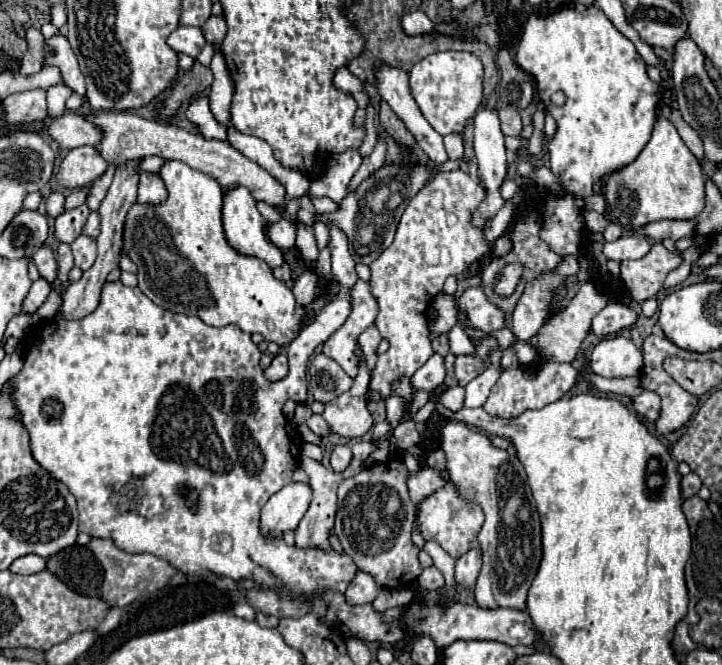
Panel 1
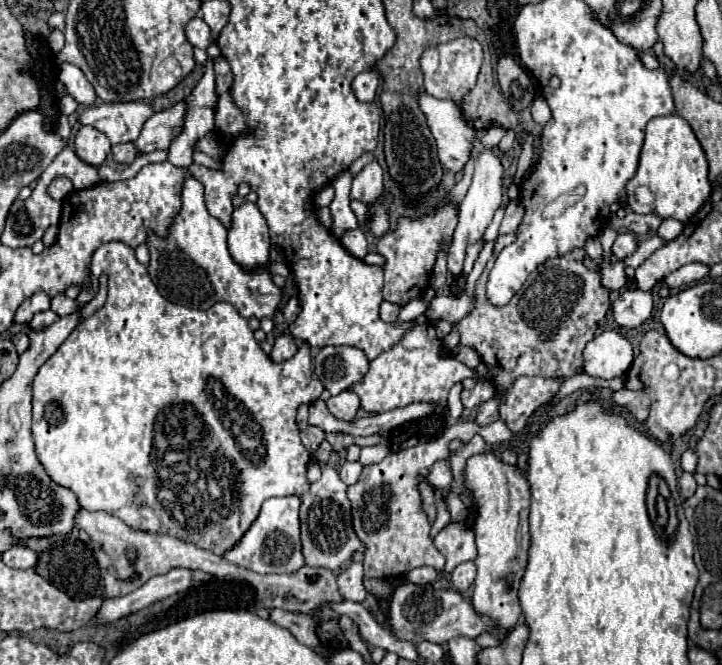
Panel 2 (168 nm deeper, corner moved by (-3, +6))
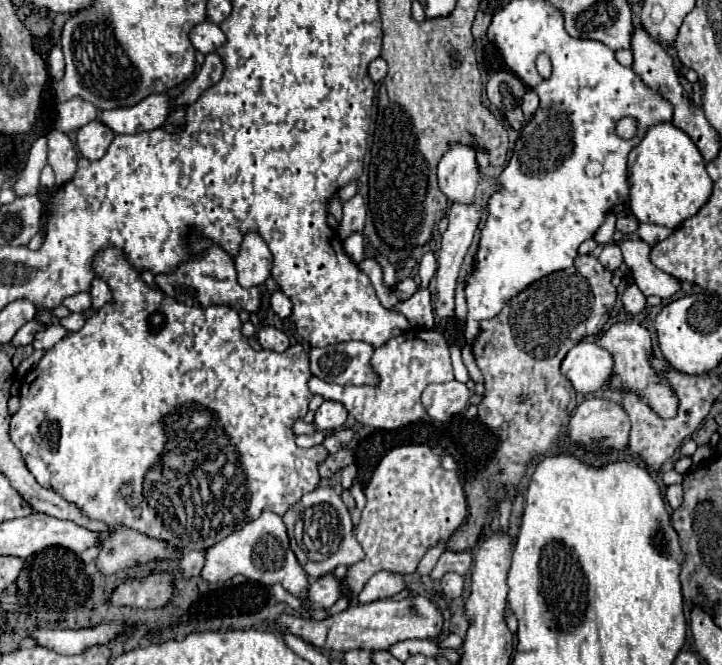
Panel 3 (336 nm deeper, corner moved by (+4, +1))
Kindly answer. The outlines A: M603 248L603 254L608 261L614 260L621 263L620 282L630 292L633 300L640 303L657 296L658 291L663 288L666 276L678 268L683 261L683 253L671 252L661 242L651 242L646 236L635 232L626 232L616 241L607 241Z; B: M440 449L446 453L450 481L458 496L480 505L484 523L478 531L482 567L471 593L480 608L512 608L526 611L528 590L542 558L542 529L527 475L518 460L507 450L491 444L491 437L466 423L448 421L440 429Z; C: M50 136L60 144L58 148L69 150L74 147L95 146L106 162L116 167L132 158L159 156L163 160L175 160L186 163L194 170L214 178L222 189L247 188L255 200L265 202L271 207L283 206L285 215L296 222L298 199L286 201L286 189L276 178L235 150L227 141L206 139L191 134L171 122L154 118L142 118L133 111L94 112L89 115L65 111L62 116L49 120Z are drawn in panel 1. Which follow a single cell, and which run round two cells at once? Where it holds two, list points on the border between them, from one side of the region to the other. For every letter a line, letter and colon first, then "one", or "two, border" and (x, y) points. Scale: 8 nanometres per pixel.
A: two, border (652, 242), (642, 257), (626, 259), (621, 263)
B: one
C: two, border (87, 115), (86, 117), (102, 132), (102, 139), (95, 146)

